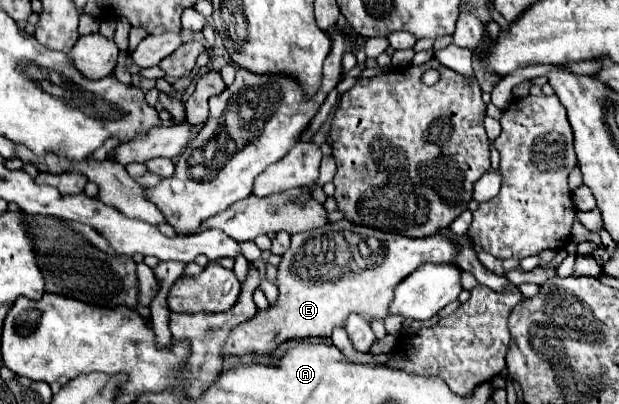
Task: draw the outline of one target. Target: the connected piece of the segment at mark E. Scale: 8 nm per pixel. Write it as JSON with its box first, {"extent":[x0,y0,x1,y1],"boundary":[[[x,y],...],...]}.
{"extent":[223,220,457,358],"boundary":[[[343,220],[293,234],[291,248],[277,266],[277,302],[269,304],[267,310],[259,310],[255,318],[231,332],[223,348],[223,358],[245,354],[273,356],[279,344],[287,340],[329,338],[335,326],[345,326],[349,314],[359,314],[365,320],[385,318],[393,290],[405,276],[427,262],[453,264],[457,248],[457,244],[439,234],[407,238],[381,230],[363,232],[363,228],[349,226],[349,222],[343,226]]]}

